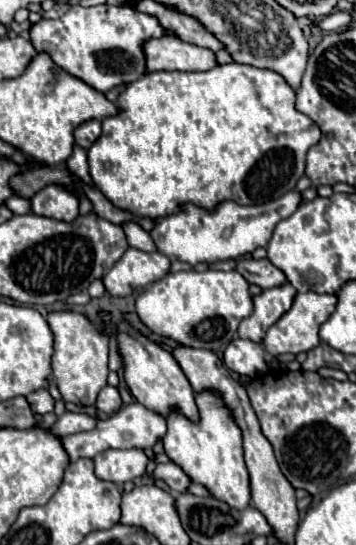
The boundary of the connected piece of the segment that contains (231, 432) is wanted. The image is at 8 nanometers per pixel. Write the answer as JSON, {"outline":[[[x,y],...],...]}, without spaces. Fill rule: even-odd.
{"outline":[[[204,389],[196,393],[198,405],[198,421],[188,419],[178,409],[172,409],[166,415],[168,431],[162,437],[166,455],[178,463],[194,483],[202,483],[208,487],[212,497],[222,499],[234,509],[242,509],[250,505],[250,483],[248,471],[242,455],[242,429],[238,427],[232,409],[224,403],[222,393]]]}

